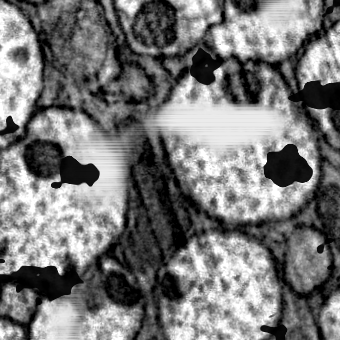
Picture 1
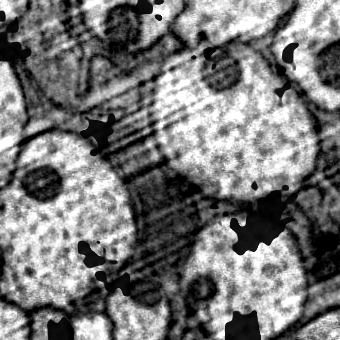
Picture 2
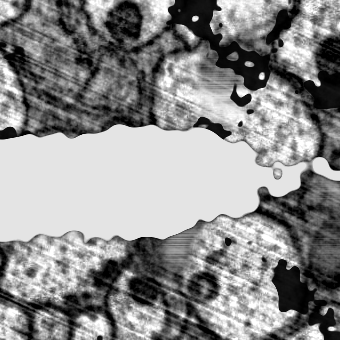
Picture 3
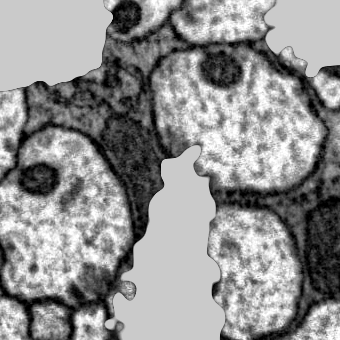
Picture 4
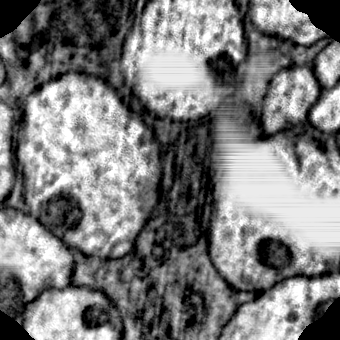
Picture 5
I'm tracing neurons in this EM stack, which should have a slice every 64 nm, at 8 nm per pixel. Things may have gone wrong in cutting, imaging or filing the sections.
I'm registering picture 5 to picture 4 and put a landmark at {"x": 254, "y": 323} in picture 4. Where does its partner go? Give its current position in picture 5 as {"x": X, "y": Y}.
{"x": 210, "y": 0}

